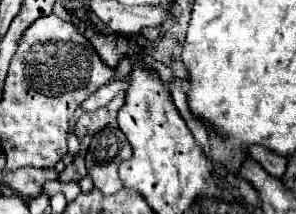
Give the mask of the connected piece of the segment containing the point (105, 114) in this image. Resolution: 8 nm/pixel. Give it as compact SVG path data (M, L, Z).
M119 92L107 106L91 112L83 112L73 124L73 132L77 134L77 138L83 138L85 134L95 134L103 126L107 126L109 120L117 118L117 110L123 106L123 102L125 102L125 92Z

